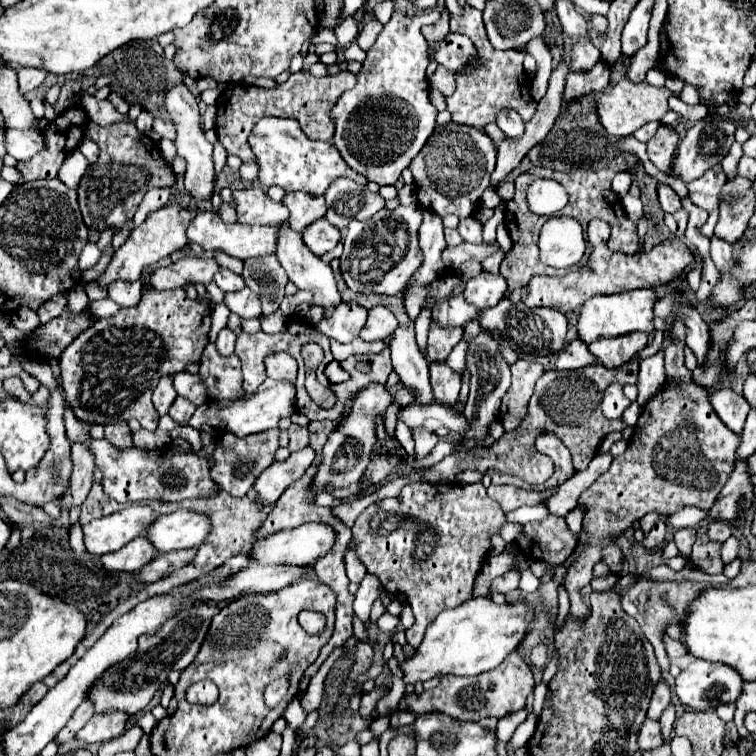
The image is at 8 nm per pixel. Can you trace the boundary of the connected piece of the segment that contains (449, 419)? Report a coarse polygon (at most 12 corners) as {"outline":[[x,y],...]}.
{"outline":[[411,404],[399,416],[407,426],[447,428],[463,434],[469,422],[461,412],[431,404]]}

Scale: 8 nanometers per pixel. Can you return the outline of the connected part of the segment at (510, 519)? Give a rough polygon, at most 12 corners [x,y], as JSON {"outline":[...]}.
{"outline":[[543,504],[522,506],[506,513],[507,523],[543,520],[549,510]]}

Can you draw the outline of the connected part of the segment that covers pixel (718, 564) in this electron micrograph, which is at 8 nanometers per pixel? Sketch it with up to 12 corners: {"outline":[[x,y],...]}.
{"outline":[[698,528],[691,552],[693,564],[707,574],[721,574],[721,544]]}

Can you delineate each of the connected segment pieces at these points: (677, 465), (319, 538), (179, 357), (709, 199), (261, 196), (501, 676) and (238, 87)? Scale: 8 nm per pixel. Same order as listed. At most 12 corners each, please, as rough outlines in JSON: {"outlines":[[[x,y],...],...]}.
{"outlines":[[[685,324],[667,384],[625,454],[579,498],[587,546],[567,568],[569,616],[599,552],[653,510],[707,512],[739,436],[683,364]],[[301,524],[255,540],[261,564],[311,566],[335,544],[331,526]],[[149,289],[59,356],[75,418],[153,432],[199,362],[211,304]],[[723,168],[687,184],[693,204],[707,210],[700,229],[713,236],[719,219],[719,190],[725,182]],[[261,188],[235,190],[235,210],[243,224],[277,226],[289,210]],[[517,652],[487,674],[443,676],[399,708],[477,722],[523,710],[535,688]],[[291,74],[275,88],[235,84],[219,96],[217,136],[251,162],[249,134],[265,116],[295,118],[331,142],[331,106],[357,78]]]}

